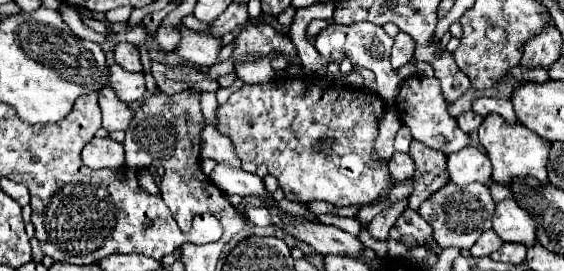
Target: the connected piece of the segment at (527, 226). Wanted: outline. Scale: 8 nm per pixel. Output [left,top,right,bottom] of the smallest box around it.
[493,200,535,244]

